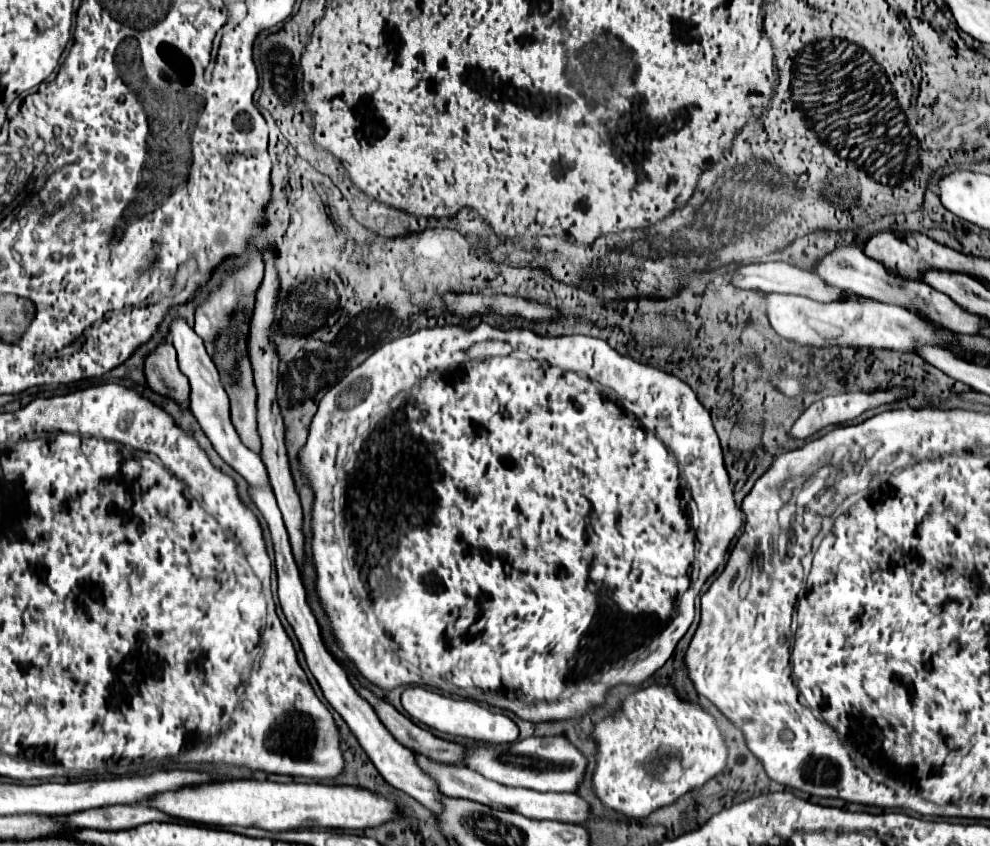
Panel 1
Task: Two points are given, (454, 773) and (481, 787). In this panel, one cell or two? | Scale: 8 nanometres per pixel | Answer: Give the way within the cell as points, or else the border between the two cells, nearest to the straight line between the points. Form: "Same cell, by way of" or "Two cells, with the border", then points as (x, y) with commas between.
Same cell, by way of (468, 779)

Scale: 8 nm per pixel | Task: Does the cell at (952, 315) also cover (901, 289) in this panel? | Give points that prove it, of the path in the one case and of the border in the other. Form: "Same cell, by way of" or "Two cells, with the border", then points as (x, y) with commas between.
Same cell, by way of (941, 308), (931, 306)

